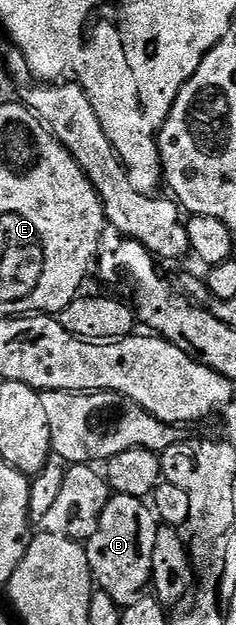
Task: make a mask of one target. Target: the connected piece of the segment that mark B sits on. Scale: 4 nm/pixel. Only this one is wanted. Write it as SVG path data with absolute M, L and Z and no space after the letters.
M114 494L100 516L96 532L85 543L90 573L97 589L108 592L120 607L128 607L143 597L145 590L142 589L151 585L152 552L159 525L153 509L143 499Z

